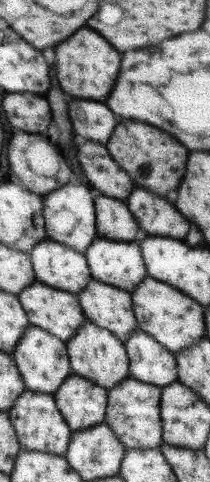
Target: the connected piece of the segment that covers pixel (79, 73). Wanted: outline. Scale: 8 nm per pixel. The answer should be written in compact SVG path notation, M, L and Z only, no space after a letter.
M85 28L77 30L65 42L55 46L55 66L57 66L59 86L63 92L67 92L75 98L105 102L107 94L111 92L111 86L115 84L115 78L119 74L119 62L121 62L119 52L113 50L99 34L85 30Z

